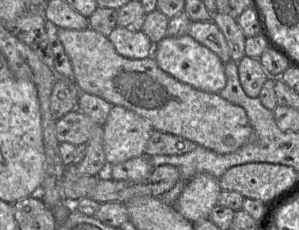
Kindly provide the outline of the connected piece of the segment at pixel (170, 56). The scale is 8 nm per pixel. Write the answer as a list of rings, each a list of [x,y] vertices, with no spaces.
[[[189,34],[166,36],[154,44],[152,57],[164,72],[198,90],[219,93],[226,86],[225,64],[213,51],[198,43]]]

